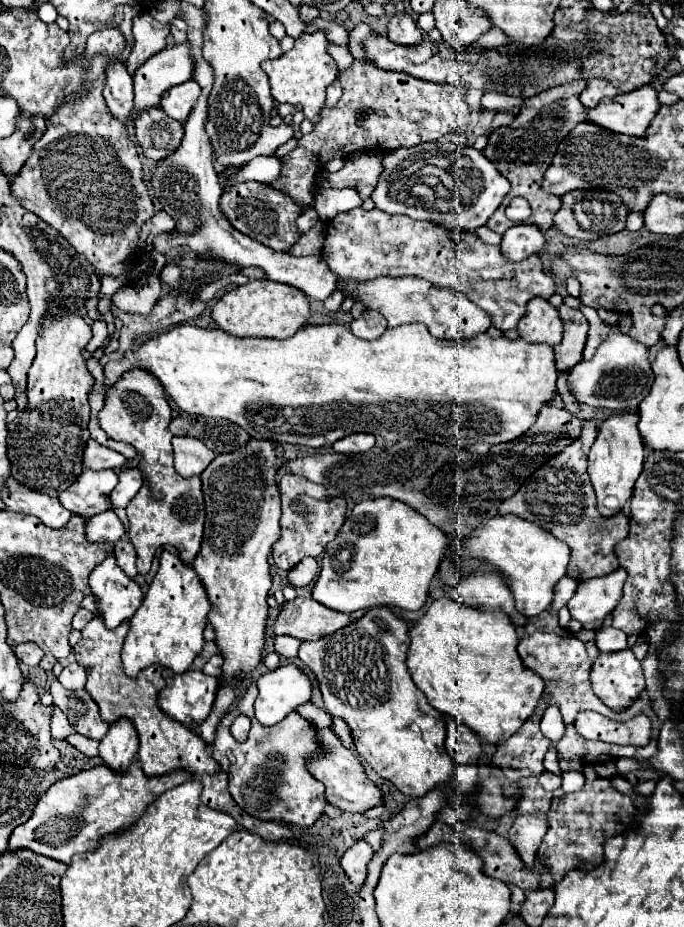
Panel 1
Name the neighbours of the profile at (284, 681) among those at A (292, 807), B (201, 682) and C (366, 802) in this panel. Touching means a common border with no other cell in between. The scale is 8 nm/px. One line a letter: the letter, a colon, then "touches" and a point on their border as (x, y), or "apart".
A: touches (271, 725)
B: apart
C: apart

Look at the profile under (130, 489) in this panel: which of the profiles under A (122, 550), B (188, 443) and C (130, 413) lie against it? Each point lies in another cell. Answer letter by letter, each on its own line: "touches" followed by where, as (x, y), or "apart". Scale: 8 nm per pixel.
A: apart
B: apart
C: touches (140, 487)

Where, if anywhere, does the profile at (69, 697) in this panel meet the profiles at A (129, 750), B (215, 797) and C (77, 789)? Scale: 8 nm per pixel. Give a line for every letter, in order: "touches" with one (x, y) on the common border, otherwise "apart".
A: touches (105, 734)
B: touches (97, 705)
C: apart

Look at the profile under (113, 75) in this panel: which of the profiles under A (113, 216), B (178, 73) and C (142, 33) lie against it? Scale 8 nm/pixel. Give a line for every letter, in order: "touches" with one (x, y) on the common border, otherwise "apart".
A: touches (105, 100)
B: touches (133, 96)
C: touches (127, 70)

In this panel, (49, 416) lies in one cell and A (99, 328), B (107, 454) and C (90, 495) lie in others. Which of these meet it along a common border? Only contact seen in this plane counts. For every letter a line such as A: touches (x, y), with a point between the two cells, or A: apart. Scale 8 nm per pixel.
A: touches (90, 339)
B: touches (82, 453)
C: touches (71, 482)

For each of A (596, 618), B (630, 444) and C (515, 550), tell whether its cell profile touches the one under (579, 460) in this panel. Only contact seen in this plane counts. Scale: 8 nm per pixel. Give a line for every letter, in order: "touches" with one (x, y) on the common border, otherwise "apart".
A: touches (599, 576)
B: touches (591, 482)
C: touches (546, 530)

